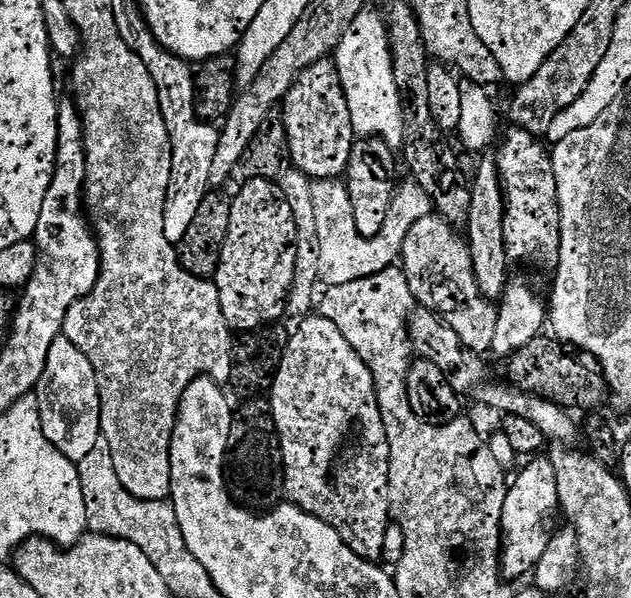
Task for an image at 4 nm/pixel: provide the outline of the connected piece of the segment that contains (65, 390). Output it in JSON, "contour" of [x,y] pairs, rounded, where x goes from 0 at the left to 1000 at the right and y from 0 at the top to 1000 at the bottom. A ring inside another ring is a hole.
{"contour":[[[94,562],[82,575],[67,624],[65,652],[63,704],[70,729],[76,729],[76,736],[119,776],[149,759],[158,746],[152,727],[162,651],[155,645],[155,624],[146,615],[139,595],[113,565]]]}

